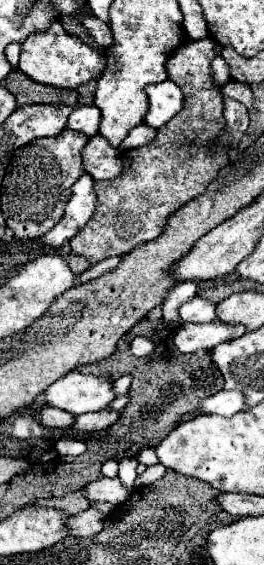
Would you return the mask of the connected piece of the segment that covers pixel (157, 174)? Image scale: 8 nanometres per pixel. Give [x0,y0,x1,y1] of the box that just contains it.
[69,36,227,266]

